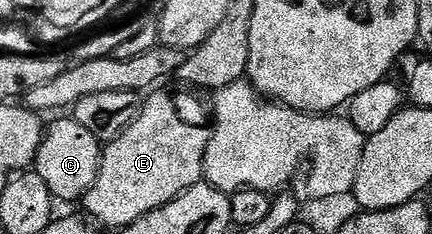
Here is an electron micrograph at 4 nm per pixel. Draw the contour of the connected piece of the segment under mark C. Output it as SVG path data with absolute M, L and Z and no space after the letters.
M62 115L59 121L49 122L43 132L42 142L34 160L32 169L48 183L48 191L59 202L85 198L86 192L94 186L98 174L98 164L102 161L103 142L92 135L92 131L80 127L73 116Z

